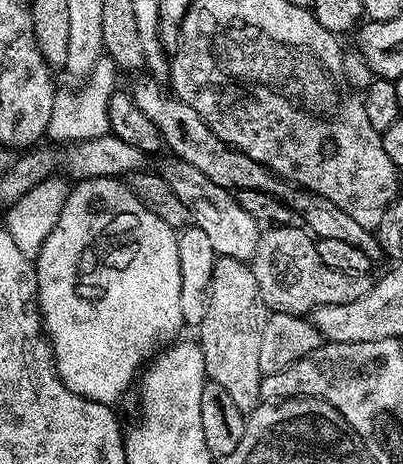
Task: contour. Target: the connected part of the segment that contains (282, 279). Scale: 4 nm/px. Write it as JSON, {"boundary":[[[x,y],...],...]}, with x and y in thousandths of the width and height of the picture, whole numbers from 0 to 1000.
{"boundary":[[[672,487],[645,498],[633,554],[618,565],[623,588],[638,599],[638,625],[648,625],[648,642],[672,672],[769,677],[797,659],[886,651],[918,625],[926,610],[918,593],[839,586],[806,573],[787,556],[769,498],[732,489]]]}

